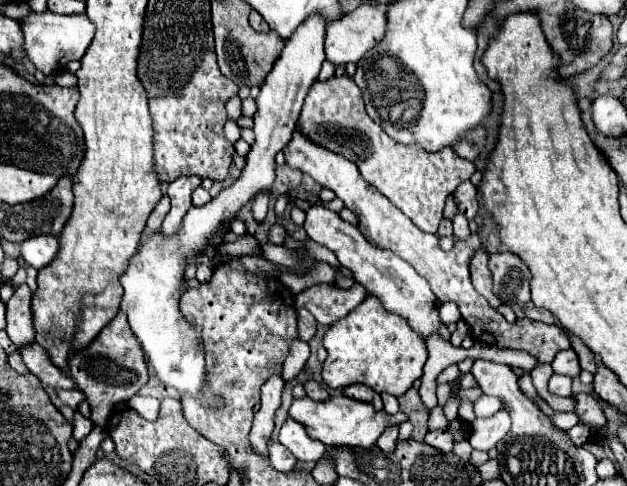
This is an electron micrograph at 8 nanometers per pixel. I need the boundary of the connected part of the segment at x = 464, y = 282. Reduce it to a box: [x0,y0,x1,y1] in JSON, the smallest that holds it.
[283,137,571,361]

